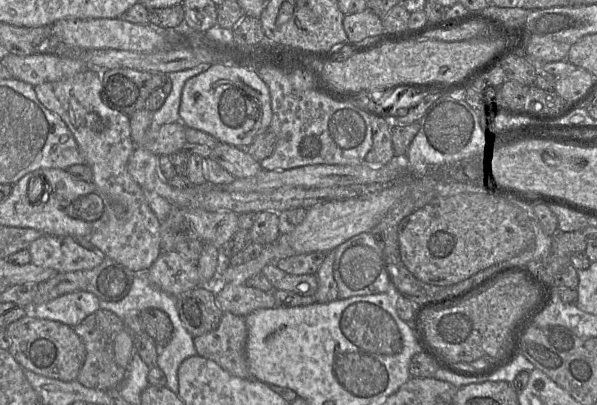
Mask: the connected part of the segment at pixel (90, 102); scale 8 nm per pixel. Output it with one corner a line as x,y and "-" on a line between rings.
86,69
65,80
36,85
34,91
38,100
48,110
59,116
74,135
79,150
85,159
85,164
92,169
92,182
111,200
117,201
124,206
123,217
116,217
114,211
110,210
109,219
97,227
90,235
89,241
92,244
92,249
117,261
133,272
148,270
161,254
160,222
149,207
142,188
128,172
128,160
135,150
135,144
131,139
129,116
110,108
102,101
101,72
95,69

